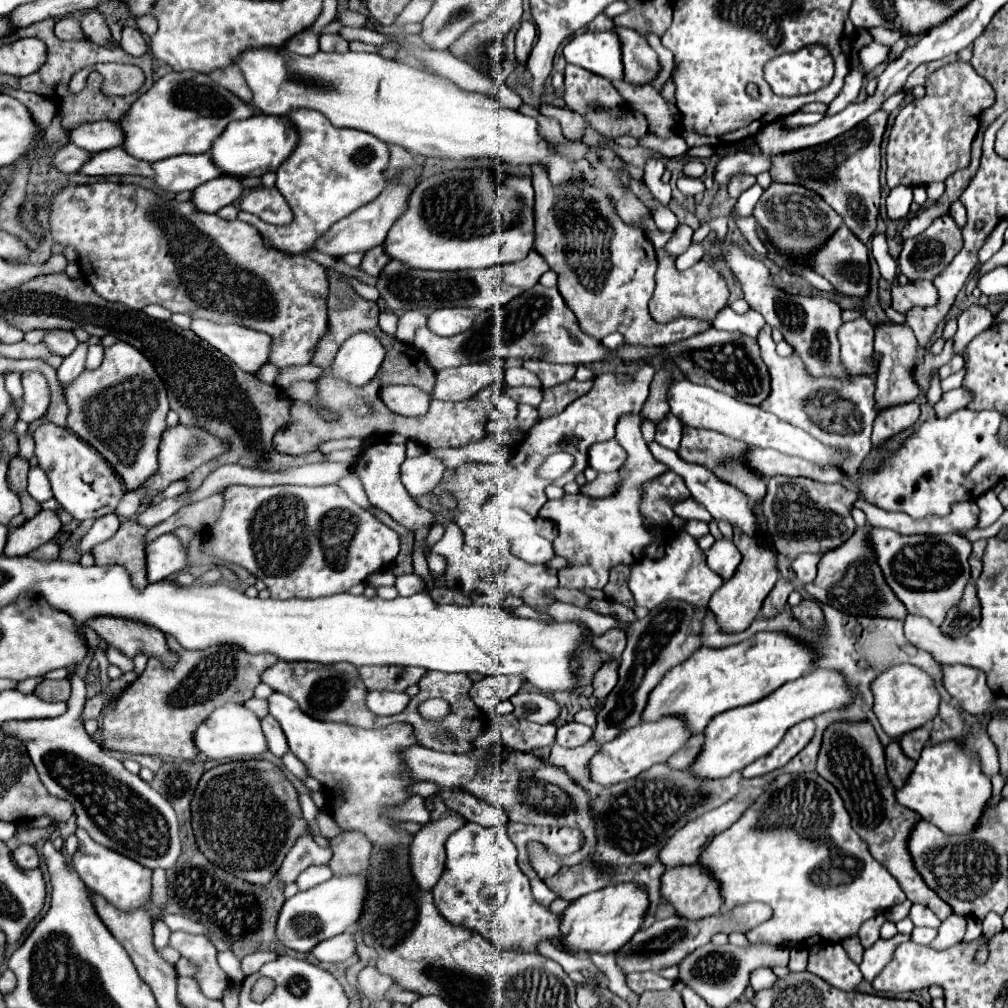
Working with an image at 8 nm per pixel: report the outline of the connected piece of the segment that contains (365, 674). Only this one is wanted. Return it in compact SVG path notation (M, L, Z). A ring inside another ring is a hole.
M362 666L358 668L360 678L368 690L396 690L404 692L408 686L418 684L426 674L424 668L406 666Z

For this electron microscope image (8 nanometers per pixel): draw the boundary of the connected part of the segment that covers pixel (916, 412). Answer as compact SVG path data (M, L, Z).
M914 400L912 404L902 404L900 408L890 408L886 412L880 412L874 420L874 432L872 432L874 448L880 448L886 440L916 424L918 416L920 416L920 400Z

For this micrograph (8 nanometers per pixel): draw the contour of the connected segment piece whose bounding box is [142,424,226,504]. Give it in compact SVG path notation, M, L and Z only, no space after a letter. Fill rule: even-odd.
M174 426L174 428L168 428L162 436L162 442L160 442L160 454L158 454L158 460L160 460L160 468L156 472L156 476L152 476L152 480L146 480L144 486L148 486L148 494L146 498L142 500L144 504L152 500L154 494L158 494L160 490L164 490L168 484L188 476L190 472L194 472L200 464L220 456L222 452L226 450L226 446L212 434L204 432L202 428L188 428L188 426Z

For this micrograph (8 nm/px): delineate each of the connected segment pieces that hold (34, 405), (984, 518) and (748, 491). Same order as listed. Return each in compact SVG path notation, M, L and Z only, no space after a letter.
M36 370L22 374L22 386L24 386L24 408L20 410L20 418L30 424L46 414L50 404L50 392L44 374Z
M994 490L984 492L976 500L976 504L980 510L980 518L978 518L978 526L976 528L988 528L988 526L992 526L1002 516L1002 512L1004 512L1004 506L1000 504L998 494Z
M684 428L684 436L682 436L682 444L680 444L680 458L692 464L700 464L706 466L712 474L716 474L720 480L732 484L734 488L742 490L750 500L754 500L756 504L760 504L766 496L766 482L764 478L752 470L746 460L744 454L748 450L748 444L732 440L730 436L724 436L720 432L712 432L712 430L696 430L696 428Z

